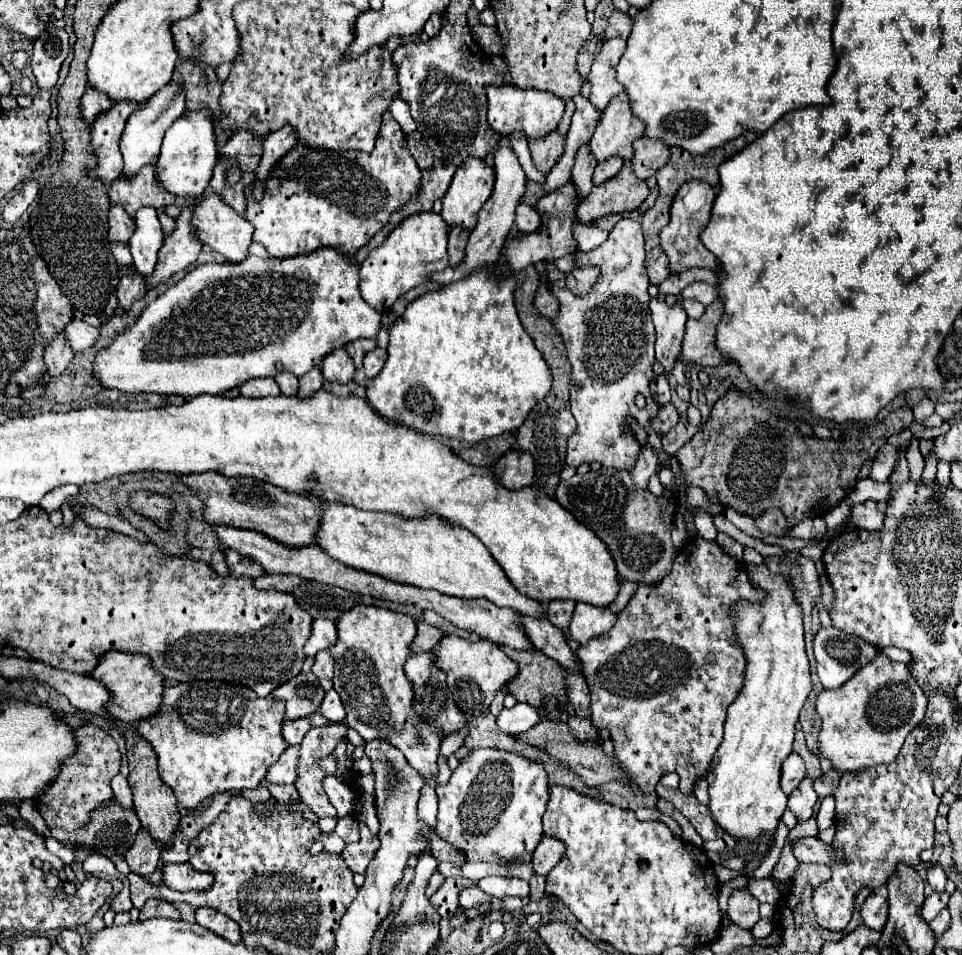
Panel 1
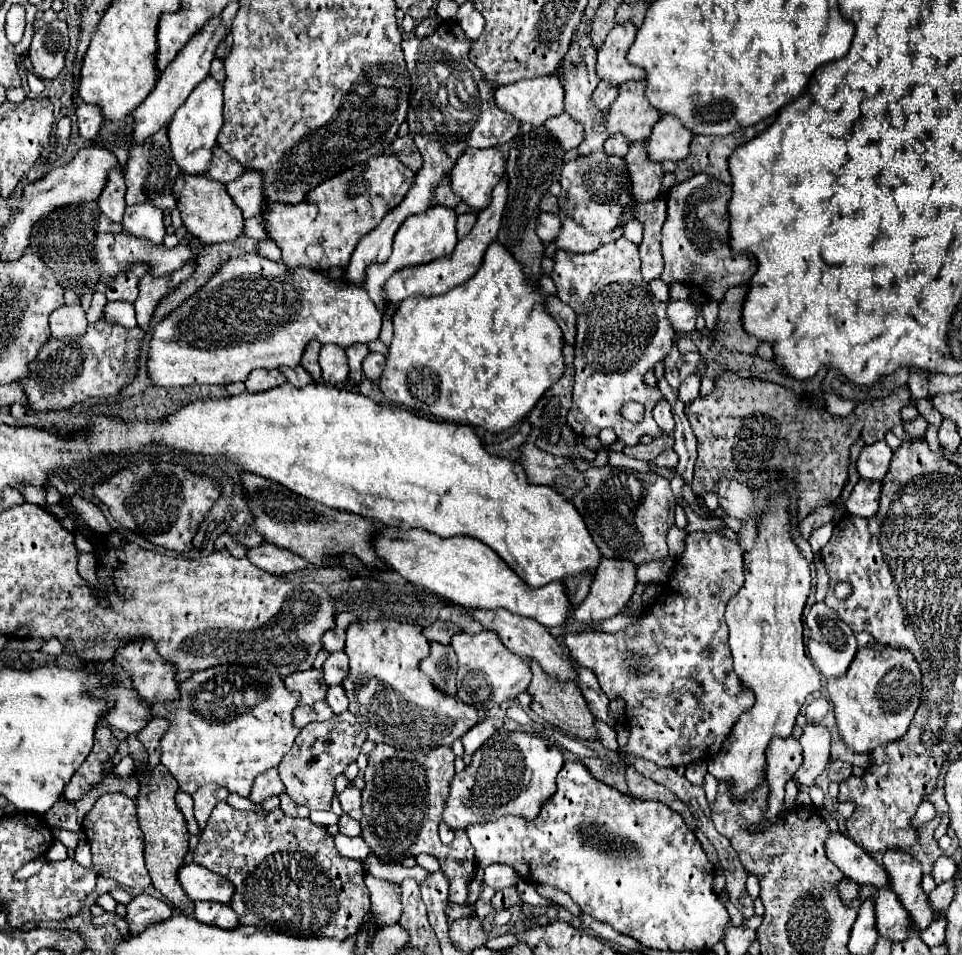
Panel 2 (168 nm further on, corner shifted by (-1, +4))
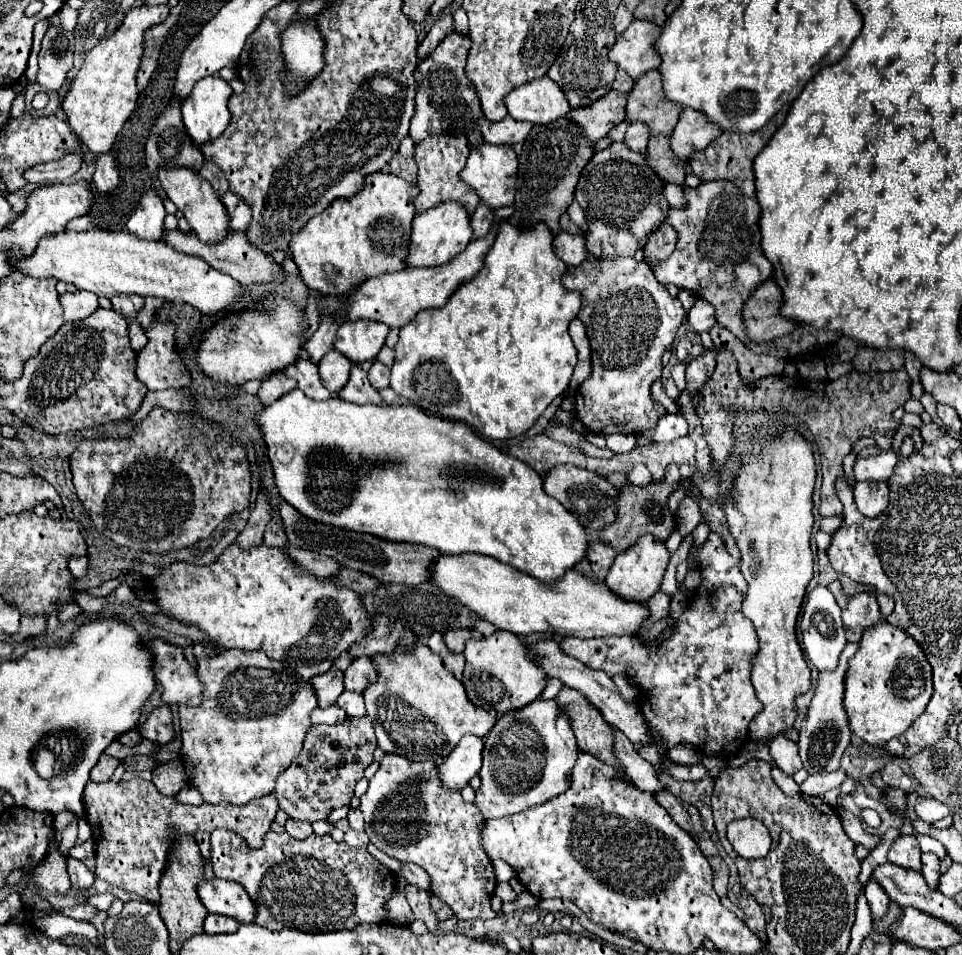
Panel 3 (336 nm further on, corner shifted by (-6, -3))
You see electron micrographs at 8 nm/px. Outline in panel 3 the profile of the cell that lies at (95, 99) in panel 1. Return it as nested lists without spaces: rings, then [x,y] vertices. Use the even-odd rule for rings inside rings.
[[[67,154],[57,162],[45,162],[35,168],[29,168],[23,178],[31,184],[43,186],[43,184],[57,184],[67,178],[71,178],[81,166],[81,154]]]

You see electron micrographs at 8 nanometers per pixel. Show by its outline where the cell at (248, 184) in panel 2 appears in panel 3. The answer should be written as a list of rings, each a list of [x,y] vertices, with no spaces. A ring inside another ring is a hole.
[[[225,192],[219,200],[223,202],[223,206],[225,206],[225,210],[227,210],[229,218],[231,218],[229,228],[245,232],[245,228],[247,228],[247,224],[251,220],[251,208],[247,208],[247,204],[243,204],[241,198],[237,200],[237,196],[231,194],[231,192]]]

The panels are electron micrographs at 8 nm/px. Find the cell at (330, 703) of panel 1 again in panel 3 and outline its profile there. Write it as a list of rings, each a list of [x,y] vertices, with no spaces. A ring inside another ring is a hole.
[[[343,692],[337,698],[337,706],[341,706],[347,716],[365,716],[365,704],[363,704],[363,696],[359,692]]]

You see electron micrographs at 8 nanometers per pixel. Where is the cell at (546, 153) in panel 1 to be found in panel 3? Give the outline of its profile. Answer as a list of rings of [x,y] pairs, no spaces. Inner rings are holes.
[[[611,90],[595,104],[571,108],[569,118],[583,128],[589,140],[597,142],[605,138],[615,124],[625,122],[625,104],[627,104],[627,96],[619,96],[619,92]]]

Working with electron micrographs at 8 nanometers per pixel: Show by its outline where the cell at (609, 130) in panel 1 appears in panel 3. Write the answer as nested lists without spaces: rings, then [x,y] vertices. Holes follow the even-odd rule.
[[[645,72],[633,86],[627,102],[627,120],[645,122],[653,134],[671,134],[681,116],[681,106],[667,100],[661,72]]]

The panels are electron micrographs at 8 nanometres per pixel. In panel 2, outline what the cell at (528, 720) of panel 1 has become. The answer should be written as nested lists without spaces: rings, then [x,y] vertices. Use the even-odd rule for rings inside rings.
[[[486,718],[484,721],[478,722],[466,735],[462,735],[464,751],[472,755],[500,727],[502,727],[502,721],[500,719]]]

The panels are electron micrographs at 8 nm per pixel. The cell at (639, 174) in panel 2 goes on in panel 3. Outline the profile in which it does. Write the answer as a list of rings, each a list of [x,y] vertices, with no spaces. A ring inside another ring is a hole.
[[[665,134],[651,136],[647,146],[647,160],[663,182],[675,182],[675,184],[685,182],[685,160],[675,156],[675,152],[671,150],[669,136]]]

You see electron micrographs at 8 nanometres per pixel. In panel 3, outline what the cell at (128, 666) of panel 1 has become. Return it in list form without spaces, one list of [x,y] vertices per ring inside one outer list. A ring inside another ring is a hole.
[[[155,638],[147,644],[155,652],[155,664],[153,672],[157,682],[165,688],[163,702],[165,704],[189,704],[199,706],[203,684],[197,676],[197,670],[193,664],[187,662],[183,648],[169,644],[161,638]]]

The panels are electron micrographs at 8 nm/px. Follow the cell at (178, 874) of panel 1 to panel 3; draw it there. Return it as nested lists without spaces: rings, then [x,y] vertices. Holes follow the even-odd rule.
[[[205,880],[199,884],[199,898],[213,914],[235,918],[241,924],[255,922],[255,904],[247,896],[245,888],[229,880]]]

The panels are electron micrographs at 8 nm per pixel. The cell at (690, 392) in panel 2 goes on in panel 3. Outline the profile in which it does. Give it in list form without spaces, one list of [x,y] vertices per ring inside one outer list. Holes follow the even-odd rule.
[[[705,350],[687,364],[687,390],[697,394],[715,370],[715,350]]]

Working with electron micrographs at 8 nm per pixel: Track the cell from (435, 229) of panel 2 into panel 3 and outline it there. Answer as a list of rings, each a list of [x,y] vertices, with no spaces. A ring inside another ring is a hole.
[[[451,200],[443,202],[415,216],[407,264],[409,266],[443,266],[467,248],[467,244],[471,242],[471,236],[473,236],[473,230],[471,230],[467,210],[461,208],[459,202],[451,202]]]

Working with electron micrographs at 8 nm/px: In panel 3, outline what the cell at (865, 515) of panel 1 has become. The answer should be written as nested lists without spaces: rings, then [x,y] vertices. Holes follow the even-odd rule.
[[[877,480],[877,482],[857,482],[855,488],[855,502],[857,502],[857,508],[863,516],[869,516],[869,518],[875,518],[879,516],[887,504],[889,504],[889,486],[885,480]]]

